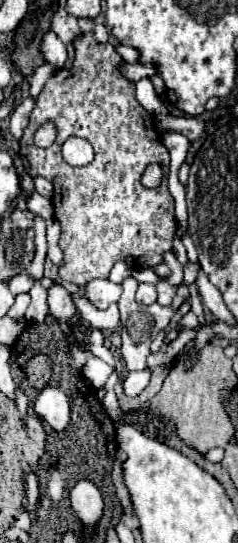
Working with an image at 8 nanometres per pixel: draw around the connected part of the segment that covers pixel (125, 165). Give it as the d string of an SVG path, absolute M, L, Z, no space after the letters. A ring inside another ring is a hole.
M93 32L79 34L73 46L73 68L57 70L35 100L29 124L19 140L19 156L27 158L27 170L33 178L43 176L55 188L51 202L61 224L59 246L65 254L59 276L83 288L93 278L107 278L119 260L133 268L161 264L163 254L173 250L177 220L175 202L167 190L169 152L161 142L153 116L135 98L135 82L119 70L123 58L113 44L99 44ZM45 120L55 120L57 140L49 148L37 148L33 134ZM69 136L91 142L95 150L91 164L77 168L63 160L61 146ZM149 164L159 164L165 172L161 186L155 190L141 184L143 168Z

